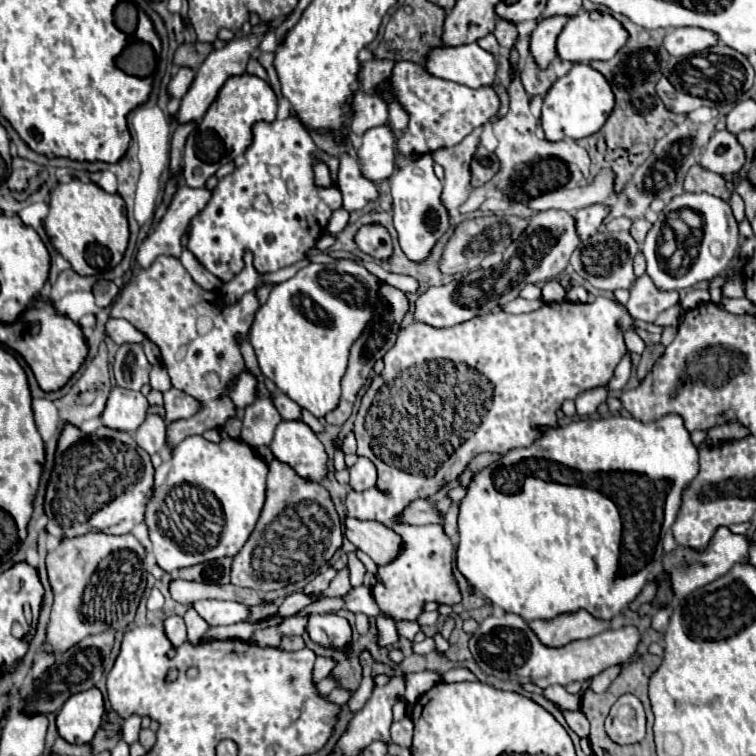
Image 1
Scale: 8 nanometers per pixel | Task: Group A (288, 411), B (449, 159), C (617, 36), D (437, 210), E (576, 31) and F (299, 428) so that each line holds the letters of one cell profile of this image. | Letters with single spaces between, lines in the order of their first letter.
A
B
C E
D
F

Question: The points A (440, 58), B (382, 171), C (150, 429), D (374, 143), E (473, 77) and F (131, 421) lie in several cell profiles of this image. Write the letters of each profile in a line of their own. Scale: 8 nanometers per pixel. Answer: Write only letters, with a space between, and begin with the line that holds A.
A E
B D
C
F

